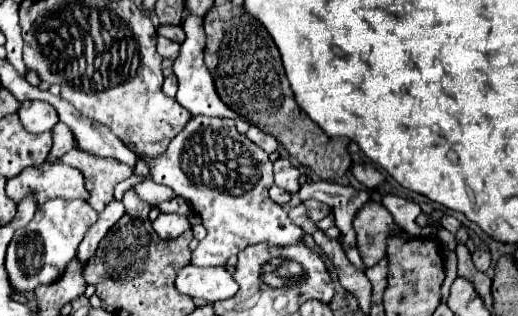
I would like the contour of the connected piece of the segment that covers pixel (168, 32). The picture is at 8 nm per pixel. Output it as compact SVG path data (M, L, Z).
M161 26L161 28L157 30L157 34L169 38L169 40L175 40L175 42L179 42L179 44L185 40L185 32L183 32L181 26Z

